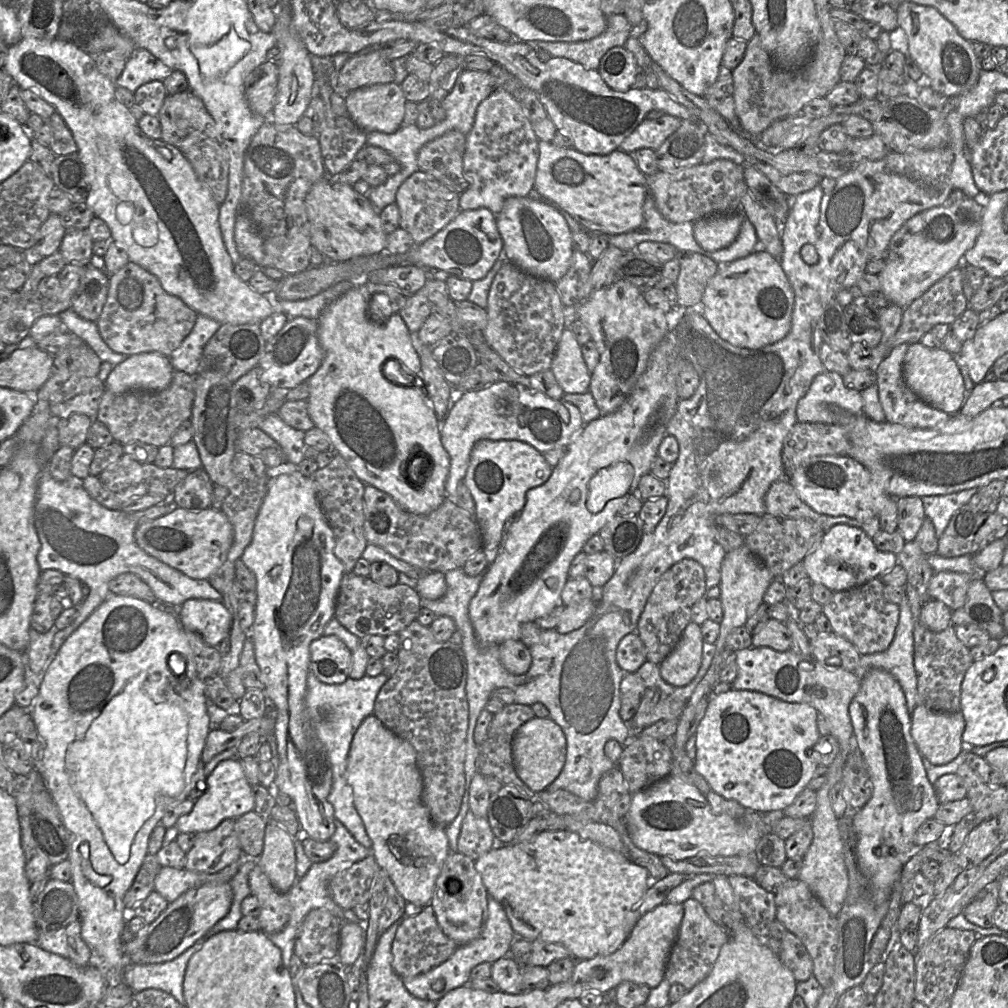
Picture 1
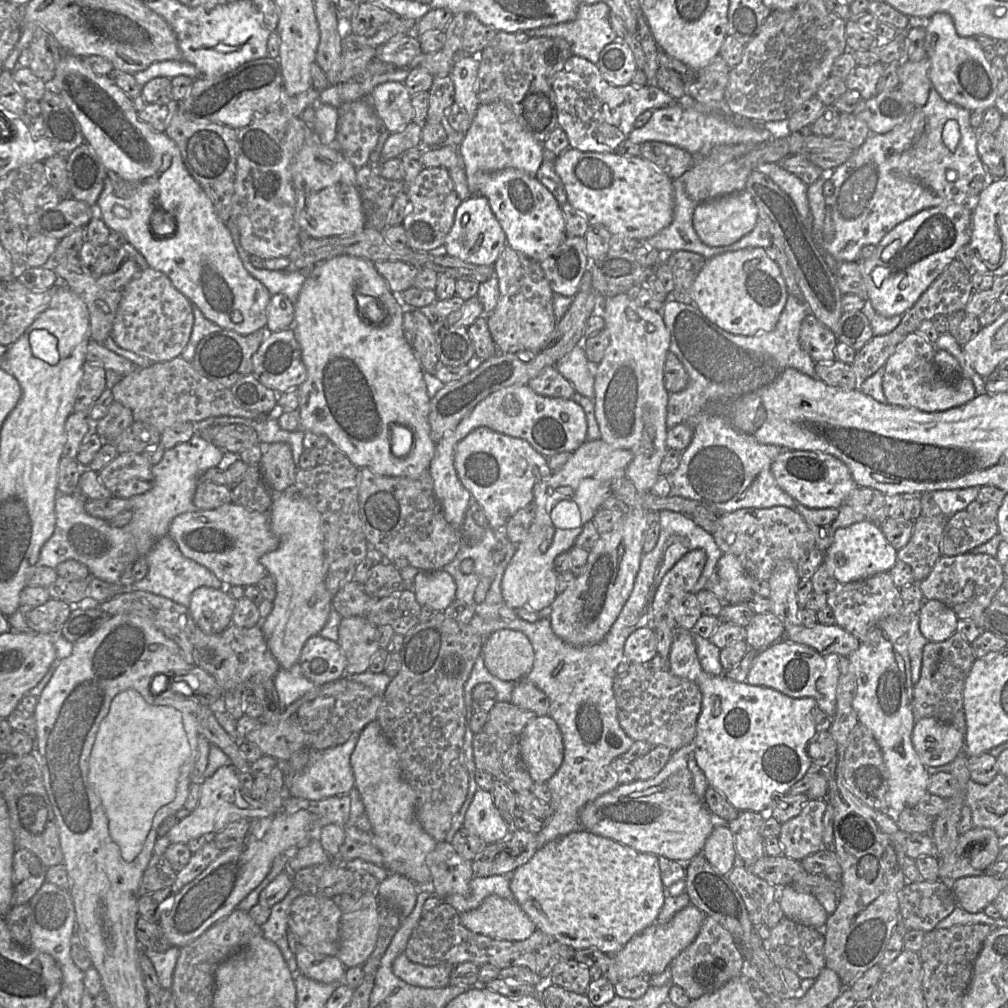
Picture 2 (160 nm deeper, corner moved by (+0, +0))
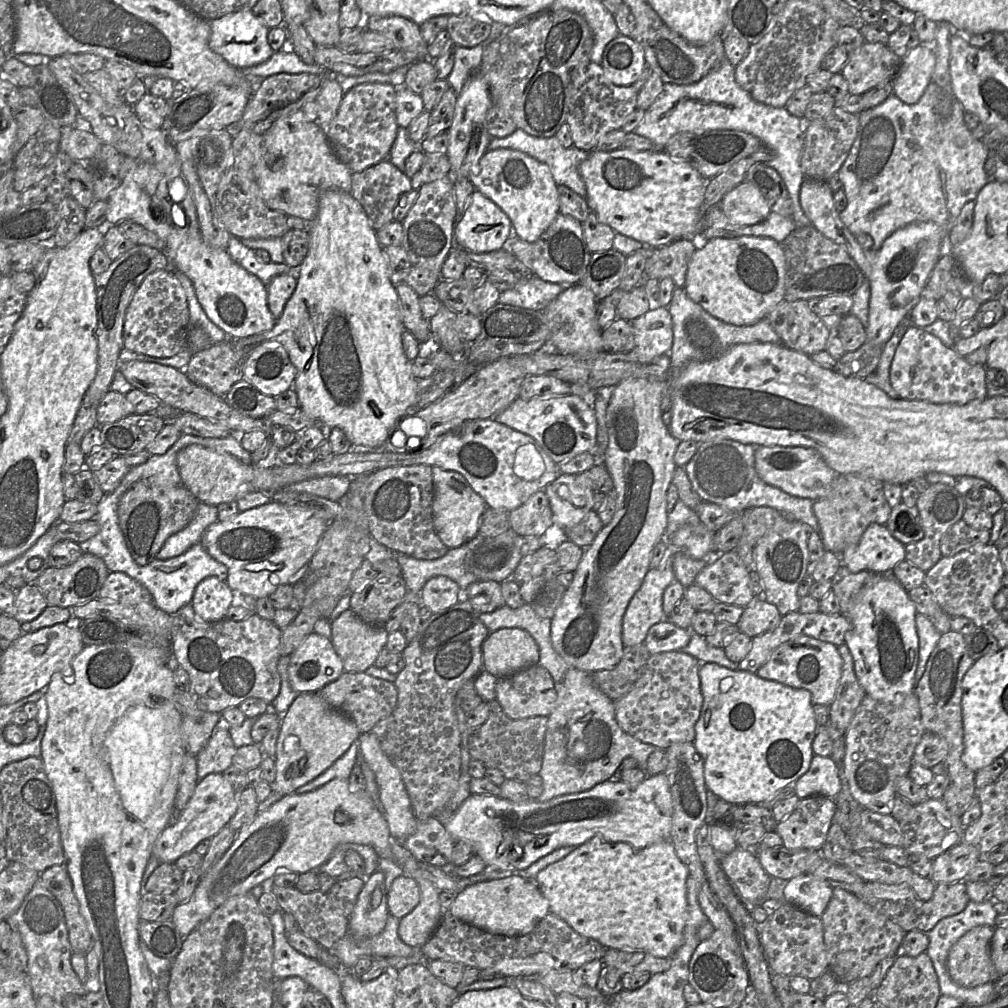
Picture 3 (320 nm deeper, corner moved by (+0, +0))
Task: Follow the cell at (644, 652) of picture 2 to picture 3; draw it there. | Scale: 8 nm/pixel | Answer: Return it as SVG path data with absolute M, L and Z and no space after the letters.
M667 619L650 627L644 644L650 654L681 651L691 639L692 631L683 629Z

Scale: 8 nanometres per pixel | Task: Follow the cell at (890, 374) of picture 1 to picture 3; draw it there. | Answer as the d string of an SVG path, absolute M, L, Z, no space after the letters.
M914 325L908 327L901 339L890 367L890 383L900 399L927 401L935 404L965 405L987 397L986 366L970 364L954 348L947 347L937 337Z

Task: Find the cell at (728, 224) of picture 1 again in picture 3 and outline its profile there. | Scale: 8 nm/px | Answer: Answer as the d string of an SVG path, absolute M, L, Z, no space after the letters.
M748 182L727 193L721 201L721 209L729 223L738 226L755 225L766 220L771 213L762 193Z

